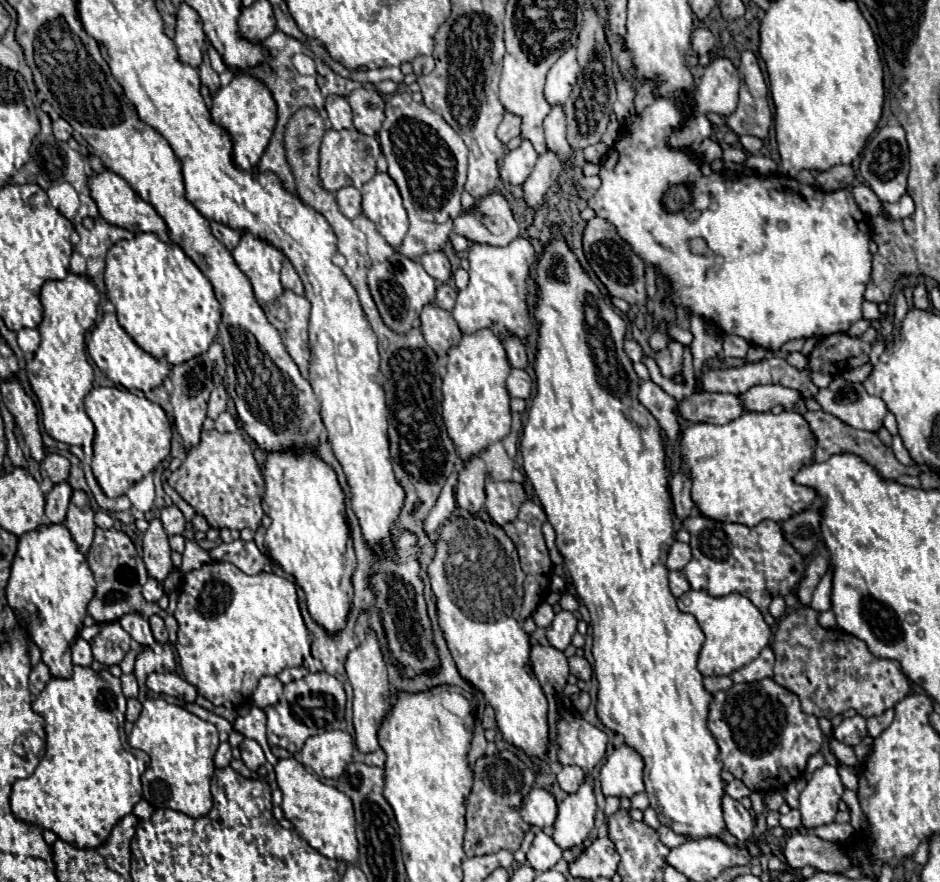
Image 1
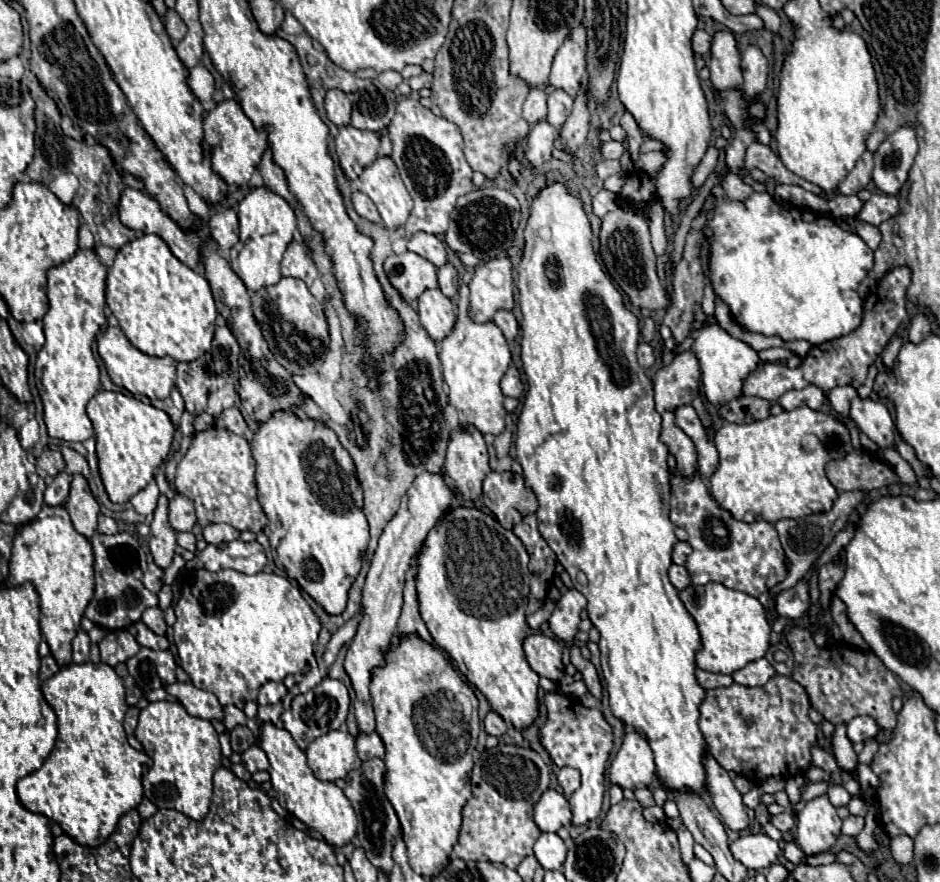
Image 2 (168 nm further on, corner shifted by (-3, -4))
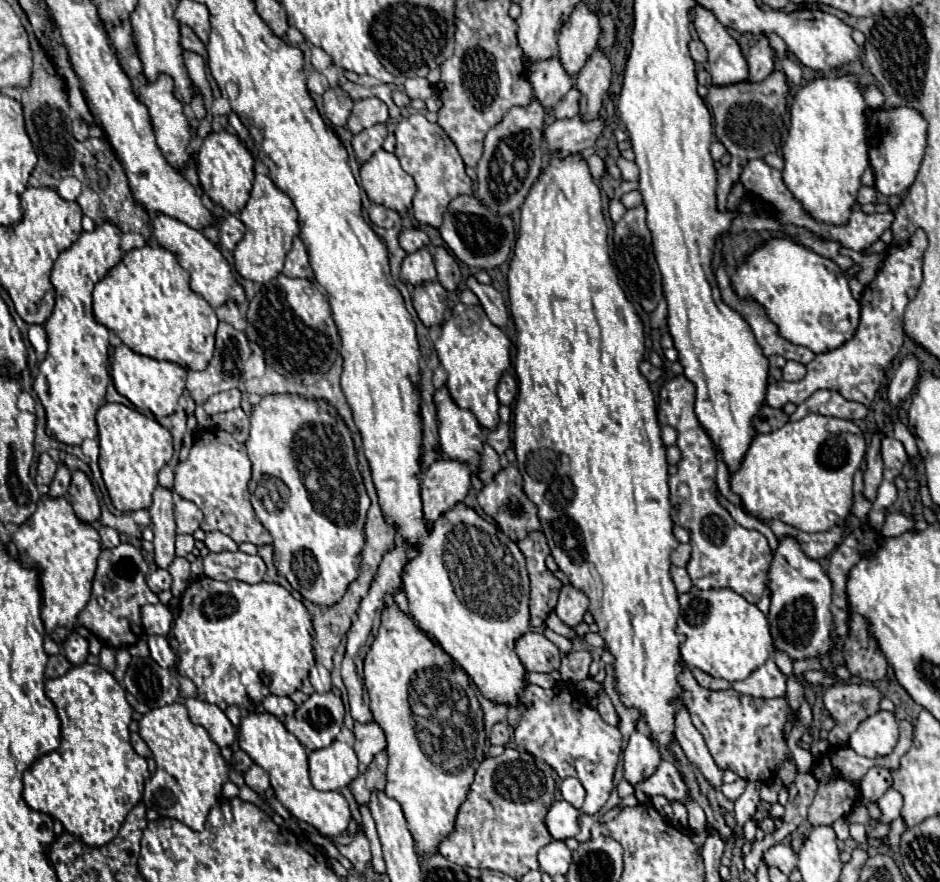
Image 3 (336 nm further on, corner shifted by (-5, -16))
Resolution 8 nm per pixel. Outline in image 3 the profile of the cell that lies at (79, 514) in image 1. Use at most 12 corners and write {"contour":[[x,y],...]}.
{"contour":[[73,472],[69,502],[81,520],[99,520],[99,500],[91,480]]}

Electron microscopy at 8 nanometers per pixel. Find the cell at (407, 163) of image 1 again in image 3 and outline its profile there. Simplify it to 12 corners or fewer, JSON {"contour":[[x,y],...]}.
{"contour":[[423,114],[395,130],[395,156],[415,178],[413,214],[439,228],[445,204],[473,194],[465,164]]}

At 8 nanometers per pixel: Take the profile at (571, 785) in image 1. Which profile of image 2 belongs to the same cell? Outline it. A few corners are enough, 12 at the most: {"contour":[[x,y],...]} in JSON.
{"contour":[[561,768],[557,774],[565,796],[573,794],[581,784],[575,768]]}

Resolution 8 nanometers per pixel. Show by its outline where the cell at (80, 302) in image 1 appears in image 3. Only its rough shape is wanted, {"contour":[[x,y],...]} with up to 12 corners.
{"contour":[[105,220],[51,272],[37,396],[47,436],[97,438],[109,330],[93,286],[121,260]]}

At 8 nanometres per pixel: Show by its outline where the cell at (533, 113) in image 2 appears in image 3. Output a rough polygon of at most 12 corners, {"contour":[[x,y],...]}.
{"contour":[[559,56],[535,62],[527,76],[547,110],[575,86]]}

